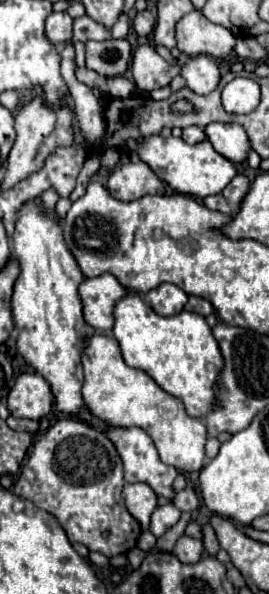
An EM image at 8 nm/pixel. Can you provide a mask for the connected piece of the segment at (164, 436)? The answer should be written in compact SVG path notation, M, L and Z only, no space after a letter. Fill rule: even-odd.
M94 335L92 339L88 339L82 351L82 365L84 365L82 397L90 413L94 413L108 425L144 429L152 437L158 455L166 465L172 465L182 473L202 469L206 425L200 419L190 417L184 411L182 401L160 389L150 375L146 375L140 369L128 367L120 355L116 339L106 335Z

